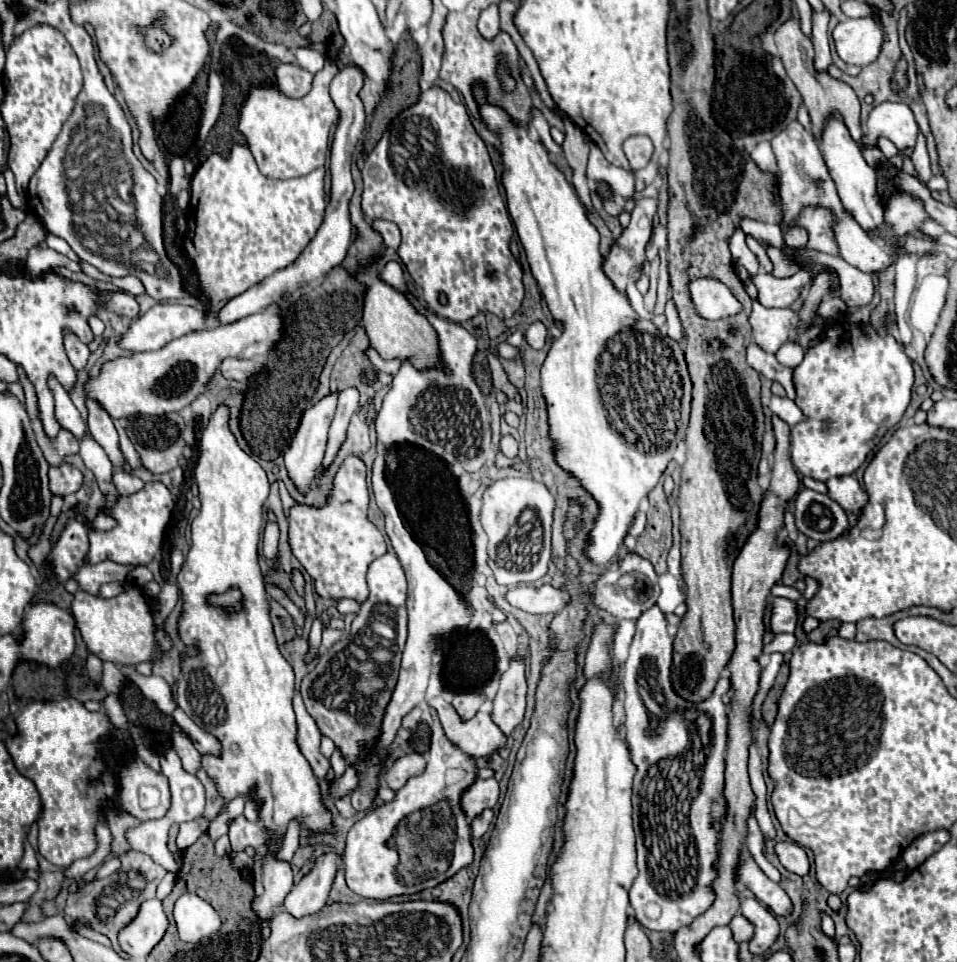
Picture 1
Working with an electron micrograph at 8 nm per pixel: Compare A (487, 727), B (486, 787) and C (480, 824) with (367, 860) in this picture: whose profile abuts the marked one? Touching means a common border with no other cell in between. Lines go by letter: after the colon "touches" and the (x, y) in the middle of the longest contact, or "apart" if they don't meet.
A: touches (446, 736)
B: touches (459, 800)
C: touches (470, 830)

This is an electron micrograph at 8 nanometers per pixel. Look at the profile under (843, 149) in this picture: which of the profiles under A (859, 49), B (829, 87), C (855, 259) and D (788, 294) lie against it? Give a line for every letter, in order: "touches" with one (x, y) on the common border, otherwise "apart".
A: apart
B: touches (843, 121)
C: touches (858, 223)
D: apart

